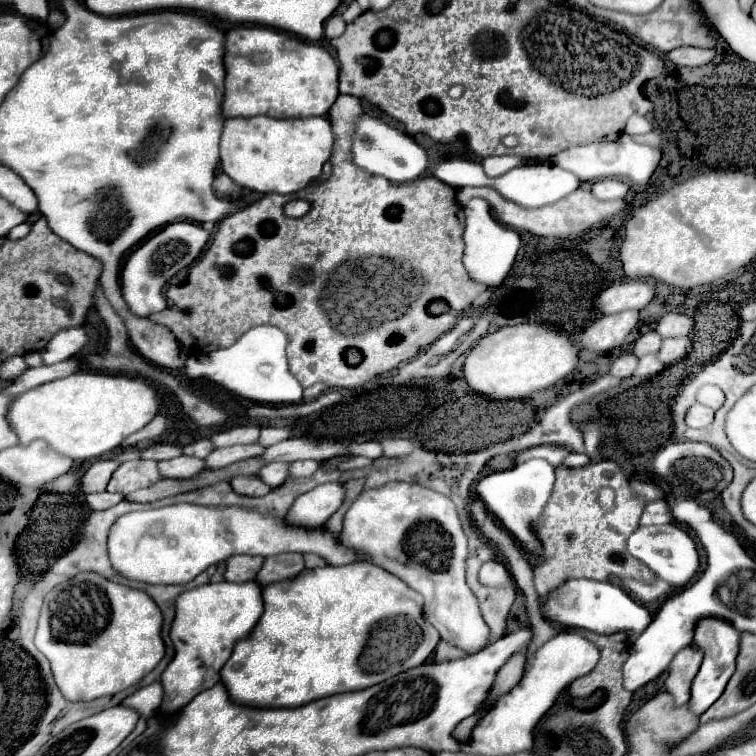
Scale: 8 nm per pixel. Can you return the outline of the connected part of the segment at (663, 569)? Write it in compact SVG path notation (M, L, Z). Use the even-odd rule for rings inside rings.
M675 524L665 526L639 526L629 538L627 538L627 552L635 556L637 560L651 566L651 570L667 580L671 586L685 586L693 574L699 568L699 554L695 550L693 540L685 530L681 530Z

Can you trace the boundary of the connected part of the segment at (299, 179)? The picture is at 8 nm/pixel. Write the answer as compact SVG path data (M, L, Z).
M269 116L227 118L221 136L221 168L239 186L267 194L293 194L311 184L331 158L333 130L325 116L277 120Z

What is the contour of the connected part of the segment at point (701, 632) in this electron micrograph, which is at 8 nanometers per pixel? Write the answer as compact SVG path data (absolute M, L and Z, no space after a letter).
M707 618L707 620L699 620L697 628L695 628L695 646L699 646L705 652L705 660L701 664L699 674L693 680L691 686L691 700L689 700L689 708L701 716L725 690L729 678L735 672L735 658L739 652L739 640L741 640L741 632L731 628L729 622L725 620L717 620L717 618Z

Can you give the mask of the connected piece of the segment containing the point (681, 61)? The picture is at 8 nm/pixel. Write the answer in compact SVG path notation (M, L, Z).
M683 46L677 50L671 50L665 54L667 60L671 60L677 66L687 66L687 68L697 68L707 64L713 56L715 50L701 50L701 48L691 48L691 46Z

